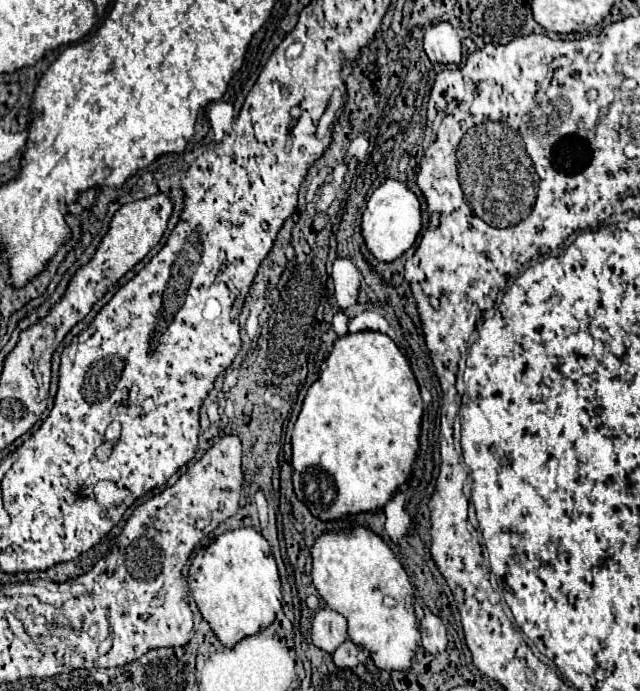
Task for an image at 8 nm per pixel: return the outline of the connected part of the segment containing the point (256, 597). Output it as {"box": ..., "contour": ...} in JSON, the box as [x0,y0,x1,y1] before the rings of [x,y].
{"box":[189,528,281,646],"contour":[[[255,528],[223,532],[215,542],[199,548],[189,568],[189,590],[199,612],[225,646],[267,628],[281,610],[281,580],[269,542]]]}

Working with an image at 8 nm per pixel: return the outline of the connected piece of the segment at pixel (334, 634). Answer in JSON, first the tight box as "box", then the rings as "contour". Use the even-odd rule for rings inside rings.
{"box":[311,606,347,654],"contour":[[[325,606],[313,618],[311,638],[315,646],[333,654],[335,648],[347,640],[347,620],[339,612]]]}

